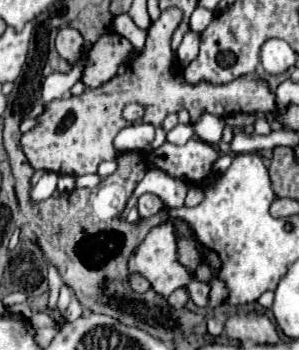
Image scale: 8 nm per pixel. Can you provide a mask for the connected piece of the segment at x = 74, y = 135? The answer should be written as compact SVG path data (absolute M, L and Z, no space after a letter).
M159 19L151 23L145 53L139 53L123 73L115 75L97 89L85 89L79 97L59 99L47 103L47 111L39 115L39 125L27 131L21 139L23 153L31 167L41 171L53 171L59 175L87 175L97 173L99 163L117 157L113 147L115 135L127 127L121 111L127 103L145 105L145 123L159 125L167 113L179 113L183 107L189 111L191 123L199 121L203 113L225 117L231 113L267 113L275 109L275 97L265 81L253 77L235 79L223 87L211 87L209 83L199 83L195 87L187 85L181 73L173 67L175 55L171 49L173 33L159 27Z

